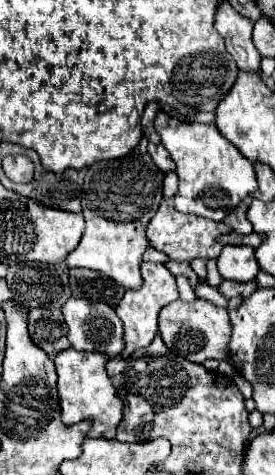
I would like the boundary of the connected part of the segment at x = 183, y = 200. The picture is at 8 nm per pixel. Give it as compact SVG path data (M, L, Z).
M165 111L157 113L155 129L161 135L163 147L169 151L177 165L179 189L173 197L177 211L195 213L213 221L223 221L247 195L257 191L257 179L253 177L253 163L233 151L229 143L215 127L215 123L185 123Z

